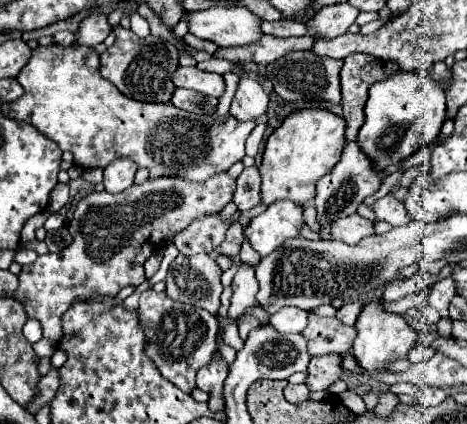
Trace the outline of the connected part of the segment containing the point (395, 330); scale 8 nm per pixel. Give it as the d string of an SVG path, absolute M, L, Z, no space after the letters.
M364 301L354 327L356 327L356 339L352 345L352 353L366 371L386 371L386 365L390 361L394 361L396 357L406 357L408 351L418 341L416 331L406 323L406 319L398 313L384 311L380 301Z

